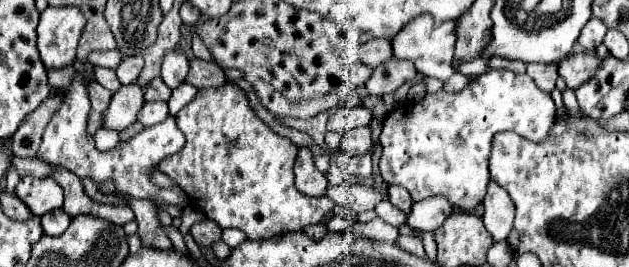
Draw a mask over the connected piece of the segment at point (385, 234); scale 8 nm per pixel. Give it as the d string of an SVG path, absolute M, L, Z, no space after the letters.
M375 218L371 222L357 222L349 228L351 234L361 236L361 238L369 238L369 240L379 240L379 242L395 242L397 238L397 228L385 224L381 218Z

